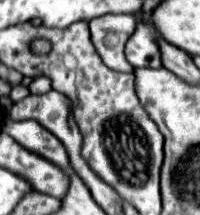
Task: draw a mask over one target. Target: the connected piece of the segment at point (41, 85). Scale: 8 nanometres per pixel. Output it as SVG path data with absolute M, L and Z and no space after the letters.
M36 77L32 83L30 83L30 93L48 93L52 87L50 87L50 79L48 77Z

